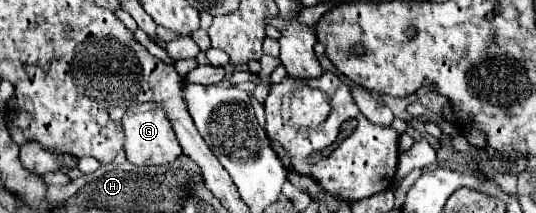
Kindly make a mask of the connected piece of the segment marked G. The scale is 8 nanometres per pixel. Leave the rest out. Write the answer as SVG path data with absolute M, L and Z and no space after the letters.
M137 104L123 116L125 130L125 154L135 166L161 166L177 160L183 152L175 138L175 132L159 104Z

